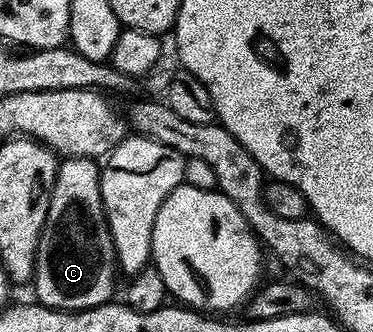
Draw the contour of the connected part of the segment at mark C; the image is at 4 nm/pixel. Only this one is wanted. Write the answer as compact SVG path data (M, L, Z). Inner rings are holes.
M64 157L56 166L56 182L46 223L36 248L35 300L48 309L75 311L107 305L118 278L116 248L104 214L101 166L90 157Z

